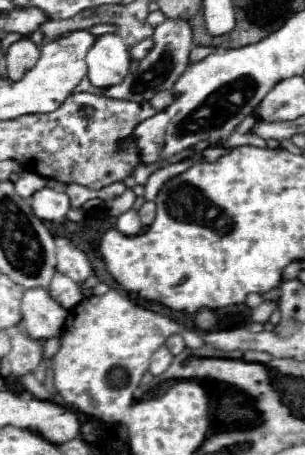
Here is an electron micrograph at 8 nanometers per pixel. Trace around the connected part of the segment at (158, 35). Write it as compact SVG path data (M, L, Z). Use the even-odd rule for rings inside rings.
M166 19L162 25L158 25L154 29L152 39L154 39L154 47L142 61L138 61L138 71L130 71L120 85L108 87L108 91L102 91L104 97L122 99L122 101L148 101L158 91L170 89L176 83L176 79L186 71L186 67L190 65L188 53L190 53L190 47L192 47L192 33L190 33L188 21Z

